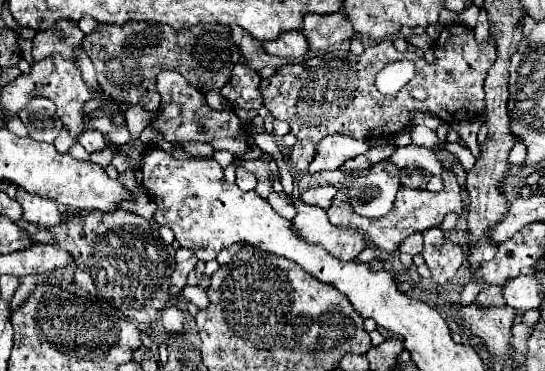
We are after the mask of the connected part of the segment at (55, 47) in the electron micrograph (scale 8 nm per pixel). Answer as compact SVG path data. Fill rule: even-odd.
M58 21L54 29L38 31L32 39L32 57L34 61L42 61L52 53L60 53L62 57L74 57L74 47L82 47L84 33L74 21Z

